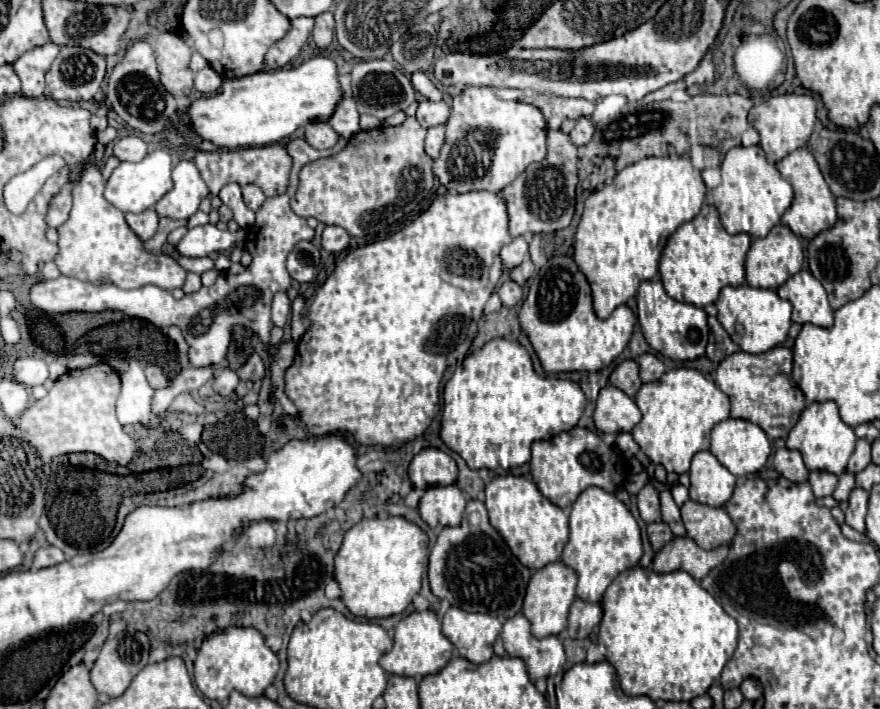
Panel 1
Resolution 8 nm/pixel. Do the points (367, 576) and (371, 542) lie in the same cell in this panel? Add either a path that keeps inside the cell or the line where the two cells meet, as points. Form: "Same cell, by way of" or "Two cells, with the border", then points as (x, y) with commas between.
Same cell, by way of (366, 559)

